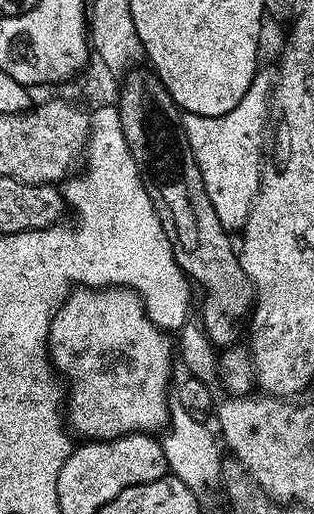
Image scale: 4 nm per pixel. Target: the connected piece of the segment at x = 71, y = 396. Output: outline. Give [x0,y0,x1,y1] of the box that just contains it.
[48,287,176,441]

